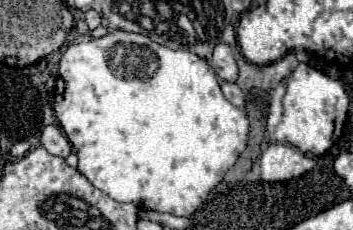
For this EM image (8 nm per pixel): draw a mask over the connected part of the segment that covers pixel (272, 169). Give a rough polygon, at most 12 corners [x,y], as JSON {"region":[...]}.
{"region":[[272,143],[260,159],[264,181],[290,181],[314,167],[292,145]]}

